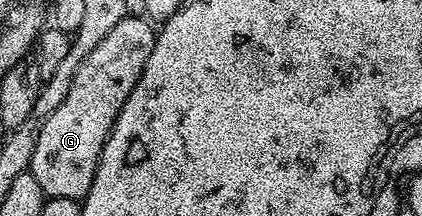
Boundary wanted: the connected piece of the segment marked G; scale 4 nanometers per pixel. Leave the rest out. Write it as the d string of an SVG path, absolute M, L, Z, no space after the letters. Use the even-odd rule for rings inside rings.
M125 17L99 41L90 56L82 60L62 104L42 124L30 172L38 180L38 188L42 188L45 198L66 196L82 200L90 192L102 148L156 43L153 23L147 17L139 17Z

